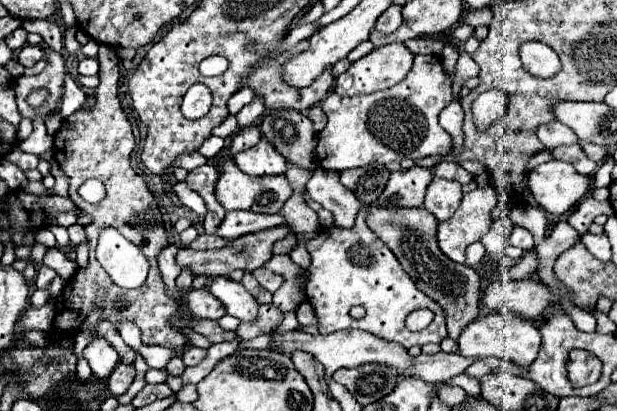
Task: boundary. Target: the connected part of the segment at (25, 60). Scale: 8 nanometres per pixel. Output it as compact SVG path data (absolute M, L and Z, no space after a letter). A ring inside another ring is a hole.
M26 45L20 49L18 53L18 61L24 67L32 67L34 63L38 63L44 57L44 47L42 45Z

